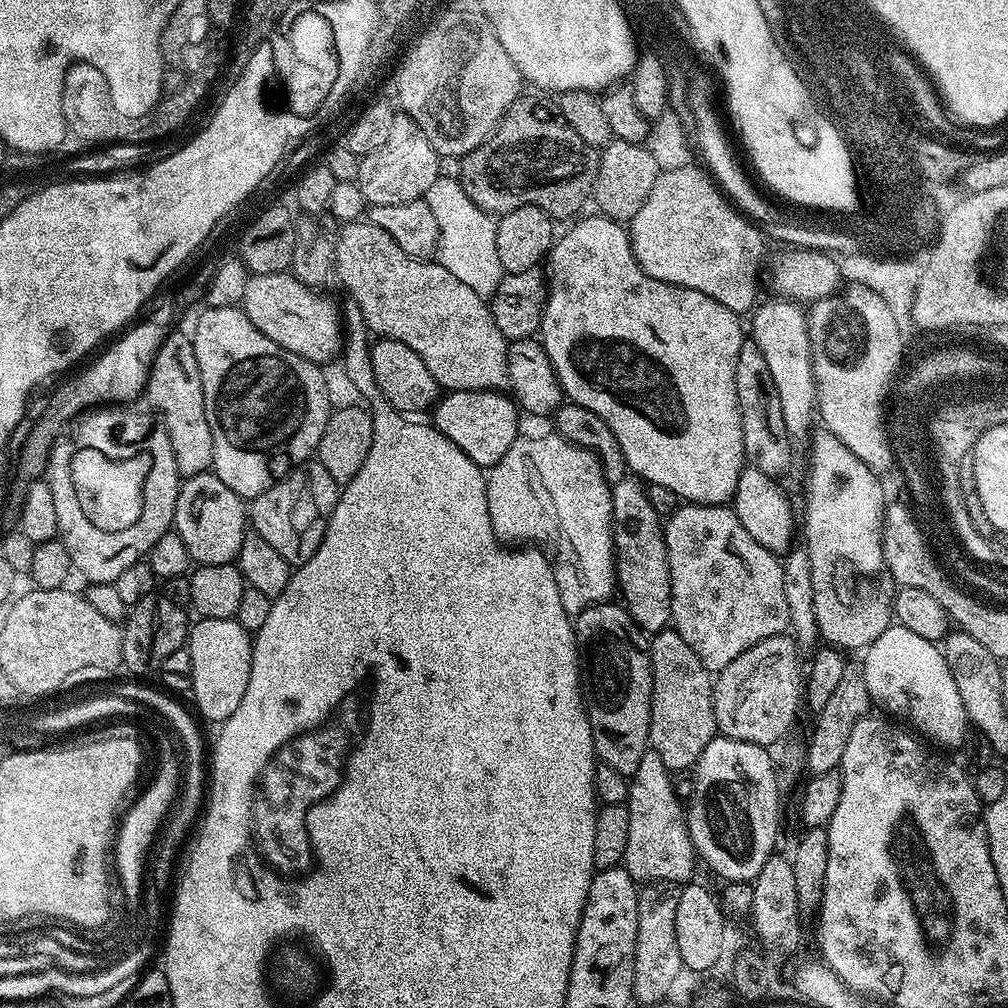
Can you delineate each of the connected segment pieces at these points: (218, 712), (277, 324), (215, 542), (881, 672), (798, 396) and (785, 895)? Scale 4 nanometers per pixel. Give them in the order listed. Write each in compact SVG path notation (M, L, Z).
M200 618L191 625L186 641L190 662L194 662L190 696L196 699L196 708L206 719L223 722L238 710L252 673L252 641L250 633L234 618Z
M288 272L262 274L249 279L242 307L258 331L279 348L324 366L327 360L335 361L341 355L342 319L341 309L319 294Z
M200 472L180 485L174 531L186 542L189 561L202 564L231 564L239 557L242 542L250 528L245 497L234 494L215 472Z
M889 626L873 644L868 645L863 656L862 667L866 678L866 690L875 703L877 700L885 708L883 711L889 717L905 725L913 724L913 726L908 726L915 729L925 741L933 740L934 743L941 744L944 748L959 749L963 745L970 731L966 706L962 706L958 686L954 686L954 674L950 674L946 666L944 653L935 643L927 641L926 638L920 638L918 634L901 626Z
M772 298L769 304L762 304L751 317L750 339L756 343L758 350L762 350L766 366L770 366L770 378L774 378L774 390L778 390L778 398L782 402L782 418L786 418L788 435L799 438L811 430L812 419L815 421L818 416L808 318L799 303L787 298Z
M773 854L758 870L756 879L751 881L752 885L752 911L750 919L756 927L756 934L763 947L767 949L773 957L788 956L791 952L796 952L800 948L800 943L804 940L804 932L800 929L802 917L798 906L798 893L794 887L794 870L791 859L787 855Z

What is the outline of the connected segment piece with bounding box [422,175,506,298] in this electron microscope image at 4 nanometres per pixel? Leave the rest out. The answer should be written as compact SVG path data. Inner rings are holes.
M440 175L422 199L430 206L430 210L434 210L434 218L438 218L436 256L439 264L446 266L454 278L466 282L474 294L491 298L506 275L502 262L498 262L496 220L470 202L470 194L462 190L455 176Z

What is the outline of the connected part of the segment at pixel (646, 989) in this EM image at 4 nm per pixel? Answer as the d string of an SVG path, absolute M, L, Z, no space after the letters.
M671 882L646 884L639 889L638 942L634 946L634 986L632 999L638 1005L656 1004L668 996L684 968L678 954L678 933L674 930L674 913L678 911L680 888Z

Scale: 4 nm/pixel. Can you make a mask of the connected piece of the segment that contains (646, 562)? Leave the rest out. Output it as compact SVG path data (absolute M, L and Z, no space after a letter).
M625 474L612 489L612 541L616 551L618 596L630 618L645 634L664 631L672 624L672 579L664 541L664 524L650 506L645 481Z

